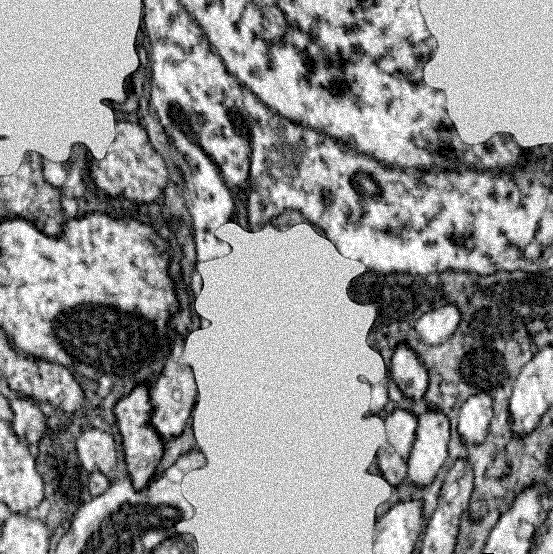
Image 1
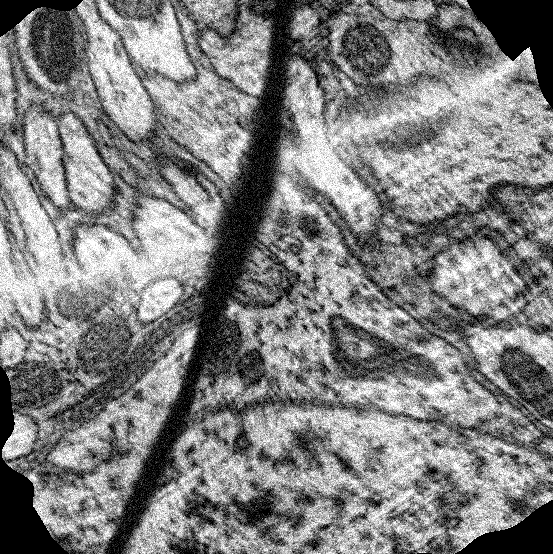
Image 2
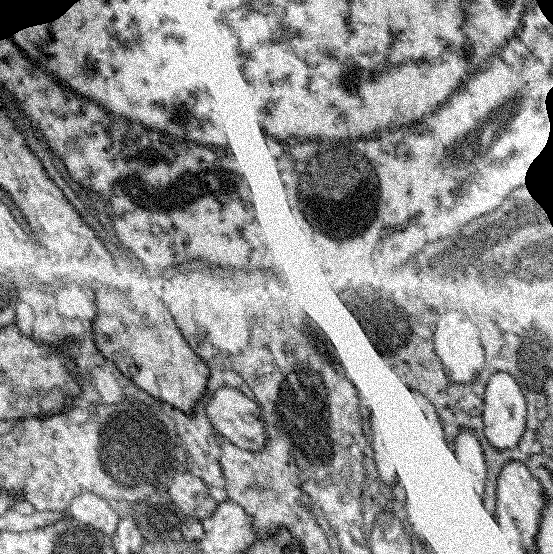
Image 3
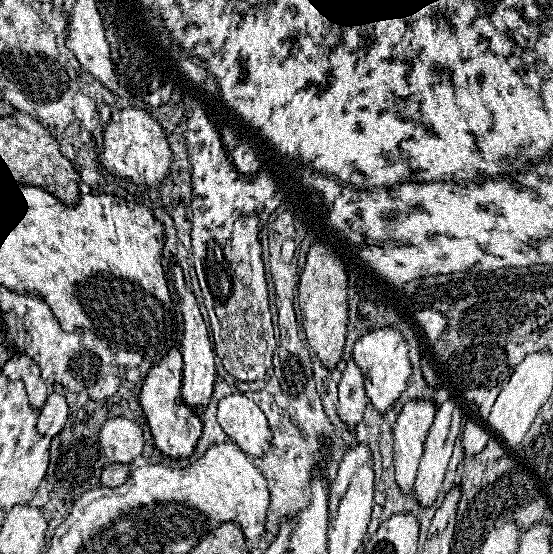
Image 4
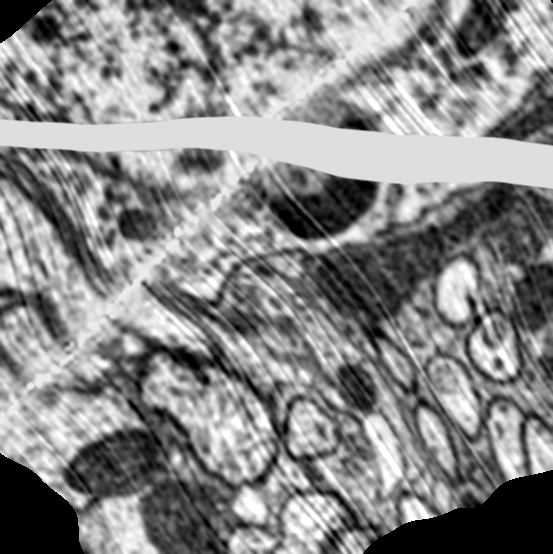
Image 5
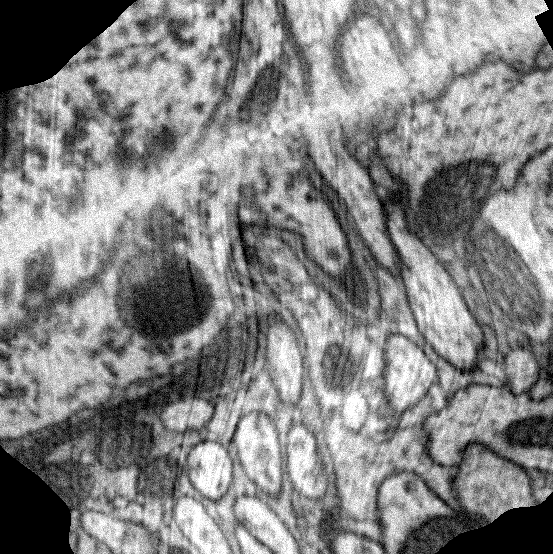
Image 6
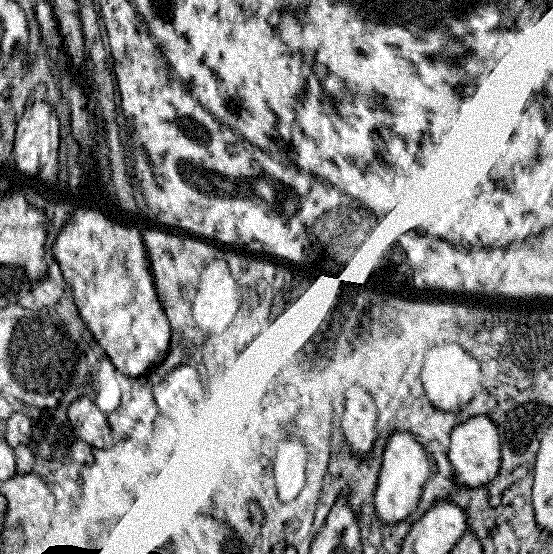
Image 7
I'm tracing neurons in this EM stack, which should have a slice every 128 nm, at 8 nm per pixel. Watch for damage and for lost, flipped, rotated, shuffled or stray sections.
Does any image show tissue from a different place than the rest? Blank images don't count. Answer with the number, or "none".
none

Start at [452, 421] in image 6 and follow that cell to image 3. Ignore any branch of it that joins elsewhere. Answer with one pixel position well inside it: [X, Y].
[227, 534]

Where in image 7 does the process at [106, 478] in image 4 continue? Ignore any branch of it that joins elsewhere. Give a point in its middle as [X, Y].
[82, 454]

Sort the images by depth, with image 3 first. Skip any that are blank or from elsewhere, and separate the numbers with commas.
3, 7, 5, 6, 2, 4, 1

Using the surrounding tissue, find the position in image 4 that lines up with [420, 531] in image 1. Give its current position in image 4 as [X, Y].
[429, 518]

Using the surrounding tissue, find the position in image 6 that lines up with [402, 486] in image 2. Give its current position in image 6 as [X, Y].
[156, 57]

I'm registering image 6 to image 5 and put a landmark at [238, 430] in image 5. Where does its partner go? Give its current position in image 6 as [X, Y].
[420, 284]

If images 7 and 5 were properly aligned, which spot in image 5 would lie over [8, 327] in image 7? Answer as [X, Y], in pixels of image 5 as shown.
[138, 501]

